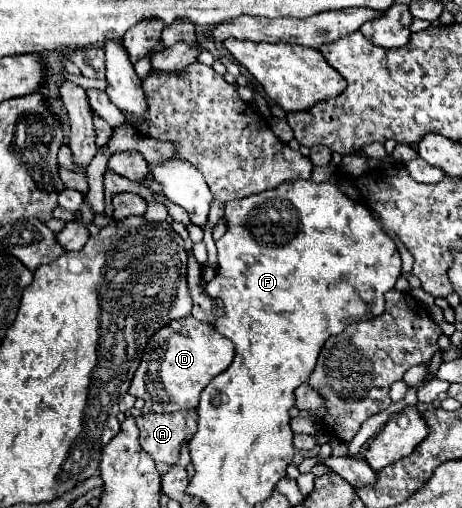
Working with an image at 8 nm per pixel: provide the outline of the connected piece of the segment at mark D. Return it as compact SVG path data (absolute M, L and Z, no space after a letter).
M193 316L171 320L167 326L163 326L149 338L143 350L141 364L131 380L129 392L137 398L143 398L145 406L153 412L191 410L199 404L203 388L233 362L233 356L233 342L221 336L211 324L203 324Z

